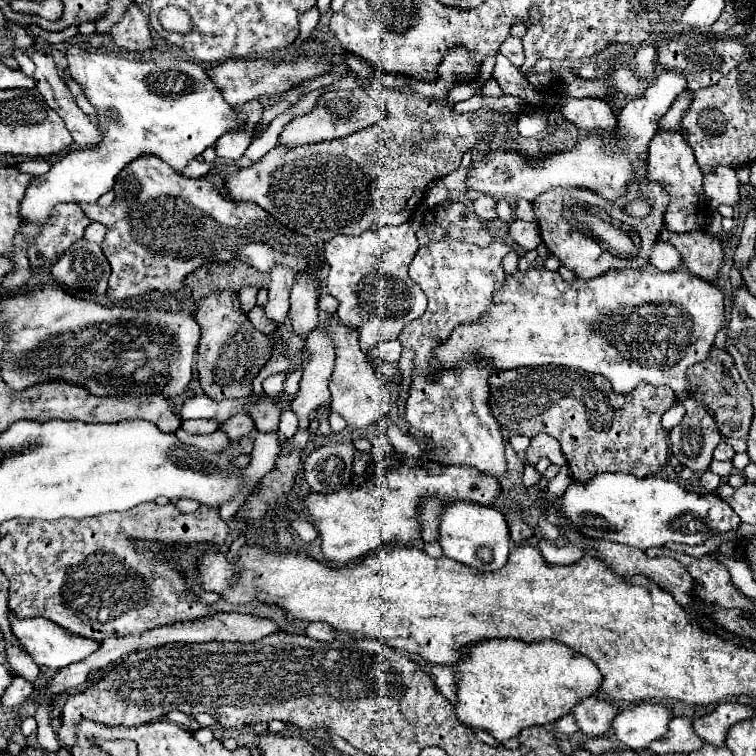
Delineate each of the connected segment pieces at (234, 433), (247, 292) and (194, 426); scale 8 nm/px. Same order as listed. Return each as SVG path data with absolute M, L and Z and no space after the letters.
M246 414L234 416L234 418L230 418L228 422L224 422L224 424L220 426L220 430L222 430L230 440L238 440L238 438L246 436L252 428L254 428L254 420L252 420L250 416L246 416Z
M242 288L236 294L236 302L238 302L240 312L250 312L256 306L256 292L258 292L256 288Z
M184 420L180 424L188 434L210 434L214 430L218 430L218 422L214 420Z

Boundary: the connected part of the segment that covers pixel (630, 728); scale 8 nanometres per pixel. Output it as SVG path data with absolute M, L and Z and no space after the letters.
M644 702L620 710L612 720L612 730L624 746L632 750L644 750L650 742L668 732L670 718L672 714L668 706Z

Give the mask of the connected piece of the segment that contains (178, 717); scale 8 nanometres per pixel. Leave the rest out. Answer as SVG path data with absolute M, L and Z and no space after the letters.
M170 711L165 716L176 724L182 725L188 730L191 729L192 732L195 732L196 730L200 729L199 724L195 720L192 720L189 715L184 714L183 712Z

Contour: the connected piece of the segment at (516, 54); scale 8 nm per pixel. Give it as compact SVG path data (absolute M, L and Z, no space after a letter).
M510 38L510 40L502 42L500 52L502 52L514 66L522 66L522 64L524 64L524 48L522 48L522 40Z

